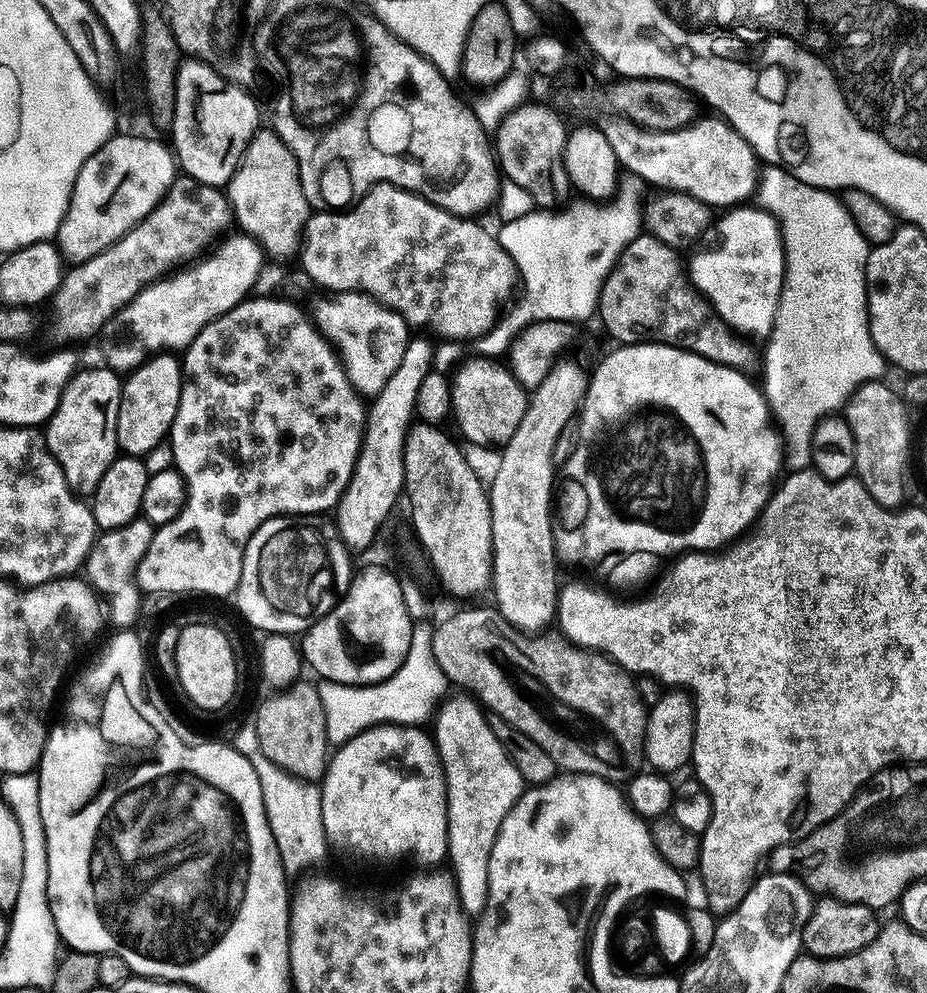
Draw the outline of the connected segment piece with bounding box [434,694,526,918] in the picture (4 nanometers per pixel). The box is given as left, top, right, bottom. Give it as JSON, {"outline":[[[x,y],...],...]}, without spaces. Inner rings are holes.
{"outline":[[[456,694],[451,698],[445,699],[439,705],[438,711],[434,716],[434,725],[436,724],[436,732],[434,731],[434,739],[436,741],[436,750],[440,754],[440,761],[444,767],[444,781],[446,782],[446,790],[448,791],[448,855],[446,857],[447,863],[450,865],[450,870],[456,878],[456,889],[460,894],[460,901],[464,907],[464,911],[468,913],[469,917],[479,917],[486,906],[486,898],[488,897],[488,883],[490,882],[490,850],[494,850],[494,842],[498,838],[498,830],[502,826],[502,822],[506,818],[506,814],[510,814],[510,810],[518,802],[518,798],[526,790],[526,785],[522,774],[518,774],[518,770],[512,765],[512,759],[508,757],[508,751],[502,746],[502,742],[498,742],[498,738],[494,738],[494,730],[490,730],[488,725],[488,718],[485,709],[481,707],[475,699],[469,698],[464,694]]]}

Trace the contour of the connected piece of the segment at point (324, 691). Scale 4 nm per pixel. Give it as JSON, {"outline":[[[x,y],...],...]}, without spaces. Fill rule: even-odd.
{"outline":[[[416,622],[412,625],[412,645],[410,650],[406,654],[406,658],[402,662],[402,666],[396,671],[393,676],[386,678],[382,682],[377,684],[339,684],[333,680],[320,680],[318,687],[320,689],[320,697],[322,698],[322,710],[326,710],[326,734],[328,735],[329,745],[339,746],[344,744],[350,738],[354,738],[358,734],[362,734],[368,728],[375,728],[377,724],[407,724],[409,726],[420,726],[425,722],[423,720],[431,721],[433,719],[434,713],[437,711],[438,705],[445,699],[446,693],[444,691],[450,688],[448,679],[444,676],[444,668],[442,667],[441,661],[438,659],[438,652],[432,649],[432,640],[434,641],[434,628],[433,625],[428,622]]]}

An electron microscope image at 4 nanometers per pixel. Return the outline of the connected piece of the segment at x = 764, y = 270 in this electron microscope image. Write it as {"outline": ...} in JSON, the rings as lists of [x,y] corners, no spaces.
{"outline":[[[736,206],[725,211],[719,217],[720,245],[700,252],[686,264],[686,271],[696,291],[711,304],[712,309],[720,315],[729,327],[735,331],[751,336],[766,338],[772,333],[774,314],[778,310],[780,295],[784,289],[784,243],[780,237],[780,225],[768,212],[759,206]]]}

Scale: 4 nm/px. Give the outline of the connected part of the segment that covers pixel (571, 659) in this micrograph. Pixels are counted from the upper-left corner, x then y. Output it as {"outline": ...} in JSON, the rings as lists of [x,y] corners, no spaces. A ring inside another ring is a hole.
{"outline":[[[540,630],[535,634],[516,634],[512,644],[528,659],[544,688],[556,700],[569,704],[576,712],[593,716],[616,739],[629,765],[644,760],[644,731],[648,726],[646,703],[636,689],[633,673],[608,659],[603,652],[579,648],[559,630]]]}

